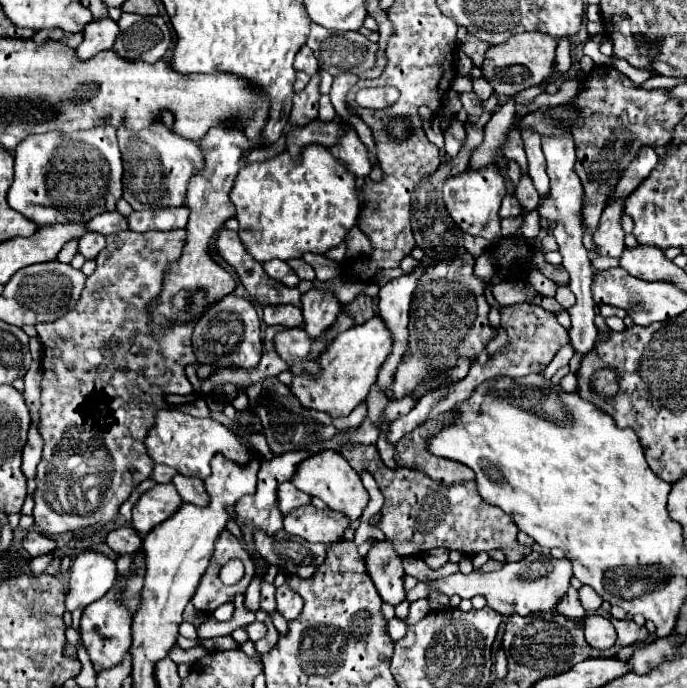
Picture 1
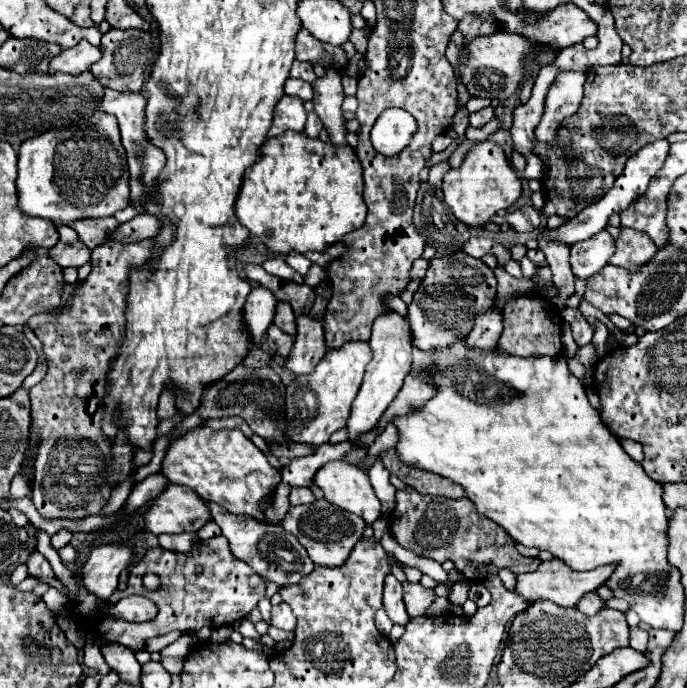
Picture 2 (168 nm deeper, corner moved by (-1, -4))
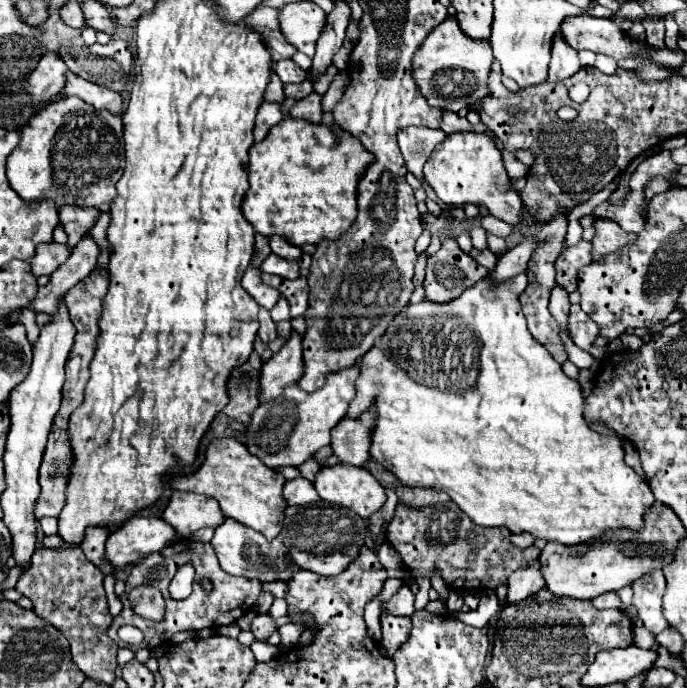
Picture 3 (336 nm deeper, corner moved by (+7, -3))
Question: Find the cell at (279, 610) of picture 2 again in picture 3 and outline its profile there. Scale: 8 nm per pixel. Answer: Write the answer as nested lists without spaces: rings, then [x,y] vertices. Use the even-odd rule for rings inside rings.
[[[259,613],[259,615],[255,615],[255,619],[251,621],[251,631],[253,631],[253,637],[255,637],[255,641],[267,641],[269,639],[269,635],[275,631],[275,619],[271,617],[271,615],[263,615],[263,613]]]

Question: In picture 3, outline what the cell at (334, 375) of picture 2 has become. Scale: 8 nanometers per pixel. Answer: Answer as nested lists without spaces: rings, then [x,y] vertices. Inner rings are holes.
[[[349,367],[327,375],[327,385],[315,393],[299,391],[297,387],[287,387],[275,401],[257,407],[251,415],[251,423],[245,431],[245,447],[249,453],[257,455],[267,467],[297,467],[311,459],[321,447],[329,445],[331,429],[339,425],[345,417],[351,399],[355,397],[355,379],[359,375],[357,367]]]

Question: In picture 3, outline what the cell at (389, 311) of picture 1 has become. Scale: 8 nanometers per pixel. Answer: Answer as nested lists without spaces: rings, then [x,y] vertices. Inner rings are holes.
[[[373,413],[361,415],[361,419],[345,417],[331,431],[331,447],[333,455],[343,465],[365,465],[369,461],[369,445],[371,445],[371,427]]]

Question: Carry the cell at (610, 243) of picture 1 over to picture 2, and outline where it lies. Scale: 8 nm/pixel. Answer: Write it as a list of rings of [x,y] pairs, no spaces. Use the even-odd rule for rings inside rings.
[[[601,230],[597,236],[589,240],[581,240],[581,244],[573,244],[571,248],[571,268],[577,278],[589,278],[601,268],[609,264],[609,258],[615,252],[615,238]]]

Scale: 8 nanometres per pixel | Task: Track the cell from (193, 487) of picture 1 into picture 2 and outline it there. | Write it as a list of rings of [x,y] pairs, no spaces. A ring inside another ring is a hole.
[[[205,502],[205,504],[209,504],[213,522],[219,524],[223,536],[229,540],[233,556],[247,562],[257,574],[269,578],[275,584],[297,584],[305,574],[309,574],[315,568],[313,560],[309,560],[309,554],[299,544],[299,540],[293,534],[285,532],[281,528],[281,524],[257,522],[251,516],[231,514],[225,508],[221,508],[219,504],[213,504],[213,502]]]

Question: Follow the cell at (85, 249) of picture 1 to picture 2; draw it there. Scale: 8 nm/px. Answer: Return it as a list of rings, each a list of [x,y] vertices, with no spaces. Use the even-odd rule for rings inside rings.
[[[77,242],[77,244],[55,244],[51,250],[49,250],[49,256],[61,264],[61,268],[67,268],[67,266],[83,266],[89,262],[91,258],[91,250],[83,244],[83,242]]]

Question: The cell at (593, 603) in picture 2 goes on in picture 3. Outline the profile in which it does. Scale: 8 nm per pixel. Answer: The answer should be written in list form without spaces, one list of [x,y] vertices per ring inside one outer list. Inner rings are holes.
[[[609,591],[605,595],[599,595],[597,599],[593,599],[593,605],[597,609],[621,609],[621,599],[617,593]]]

